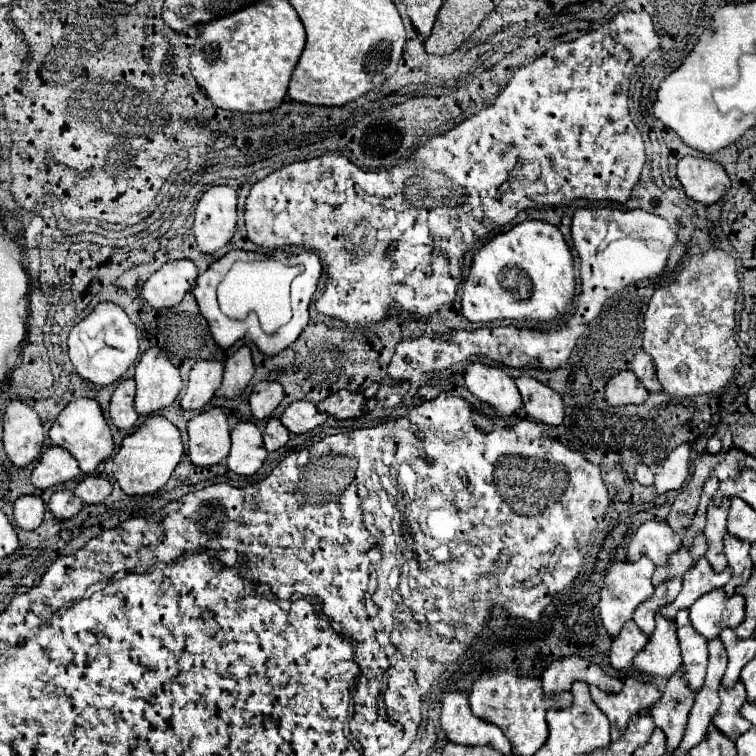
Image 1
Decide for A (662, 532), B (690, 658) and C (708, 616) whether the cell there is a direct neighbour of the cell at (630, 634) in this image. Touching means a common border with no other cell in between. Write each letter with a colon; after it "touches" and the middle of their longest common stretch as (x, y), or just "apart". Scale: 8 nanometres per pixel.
A: apart
B: apart
C: apart

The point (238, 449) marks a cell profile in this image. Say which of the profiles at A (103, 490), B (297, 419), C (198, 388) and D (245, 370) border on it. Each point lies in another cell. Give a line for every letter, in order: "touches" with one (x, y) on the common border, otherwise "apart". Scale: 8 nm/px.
A: apart
B: apart
C: apart
D: apart

